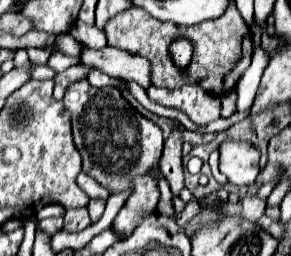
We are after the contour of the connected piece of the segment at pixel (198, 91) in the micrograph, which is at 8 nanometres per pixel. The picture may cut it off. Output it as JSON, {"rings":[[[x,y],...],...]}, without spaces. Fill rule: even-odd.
{"rings":[[[186,84],[178,90],[150,86],[148,98],[154,102],[160,102],[164,106],[180,108],[196,124],[208,124],[208,122],[220,118],[220,100],[216,96],[204,92],[198,84]]]}

